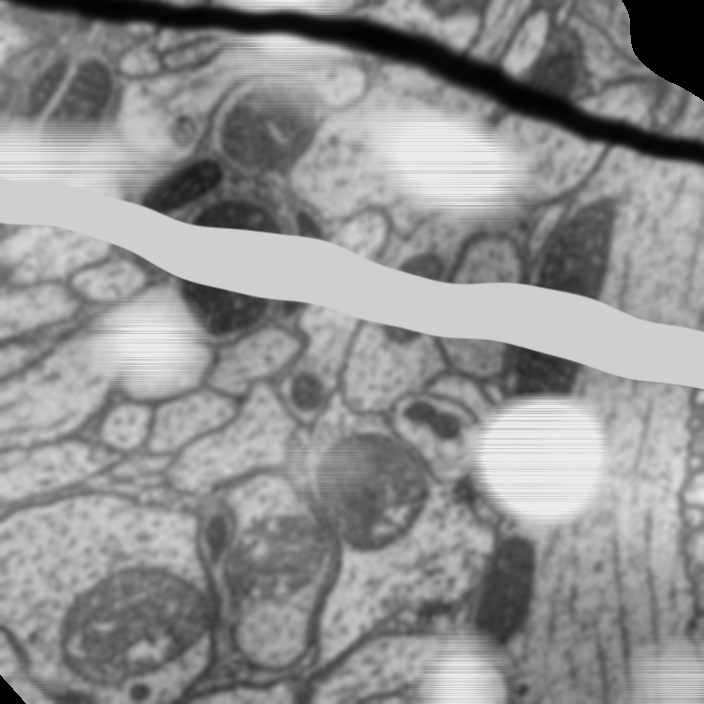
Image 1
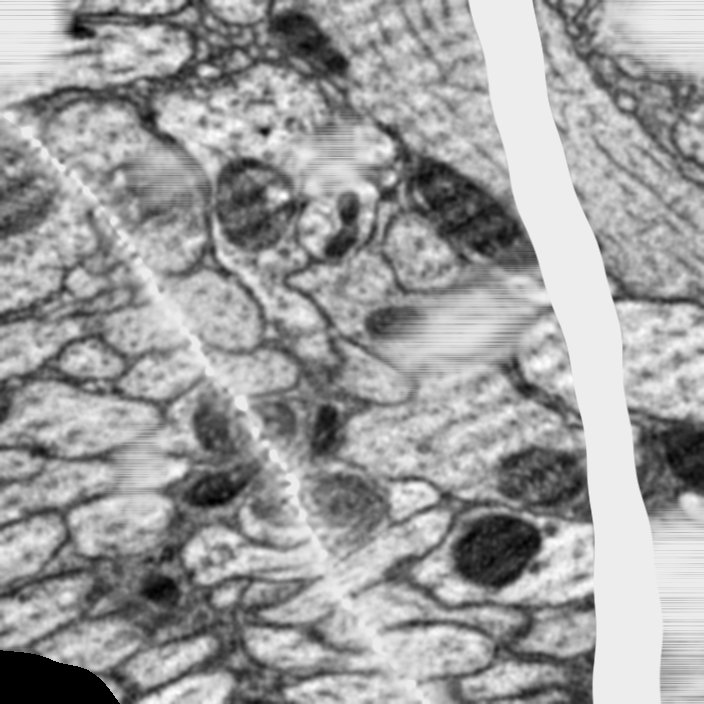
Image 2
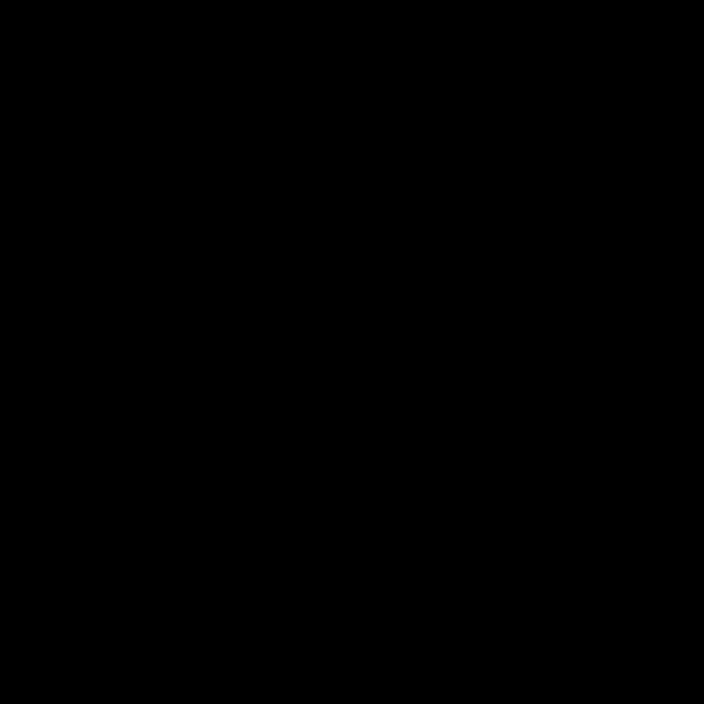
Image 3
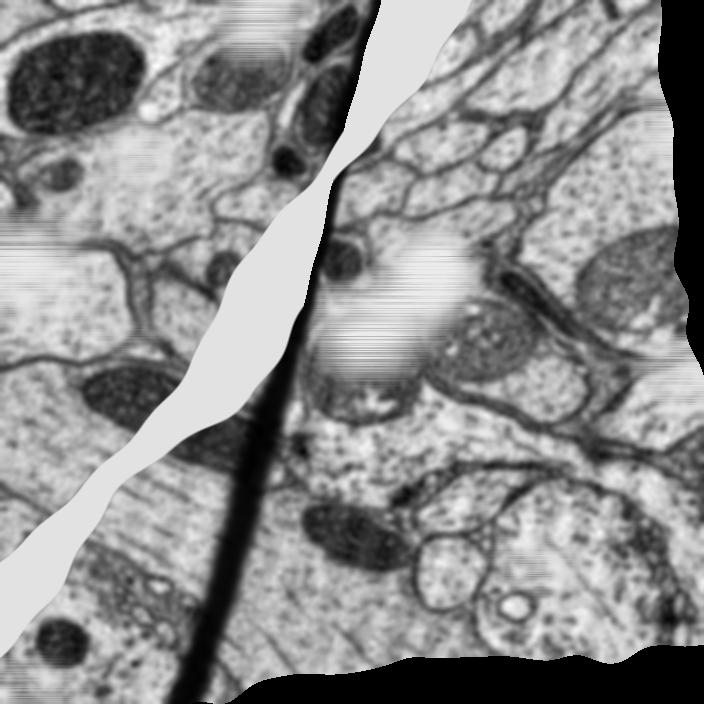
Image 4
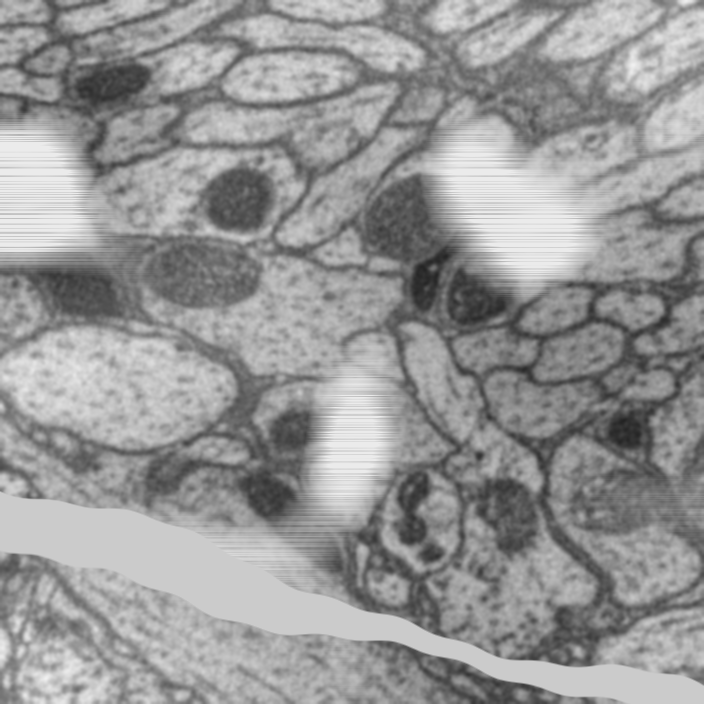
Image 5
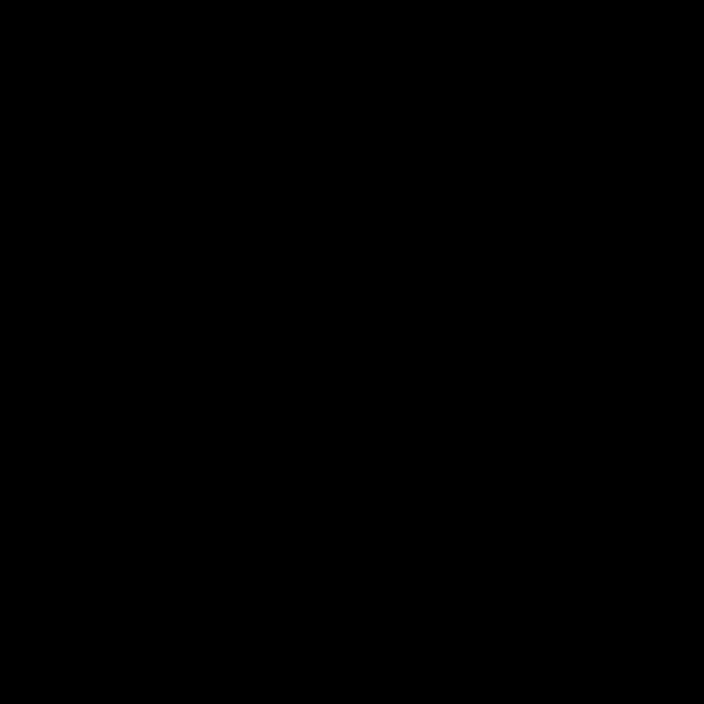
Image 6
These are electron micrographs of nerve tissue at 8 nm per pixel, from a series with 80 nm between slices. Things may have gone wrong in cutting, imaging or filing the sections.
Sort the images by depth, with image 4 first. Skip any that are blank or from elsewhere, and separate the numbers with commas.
4, 1, 2, 5

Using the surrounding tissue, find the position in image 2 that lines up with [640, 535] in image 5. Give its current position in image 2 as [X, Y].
[124, 162]

